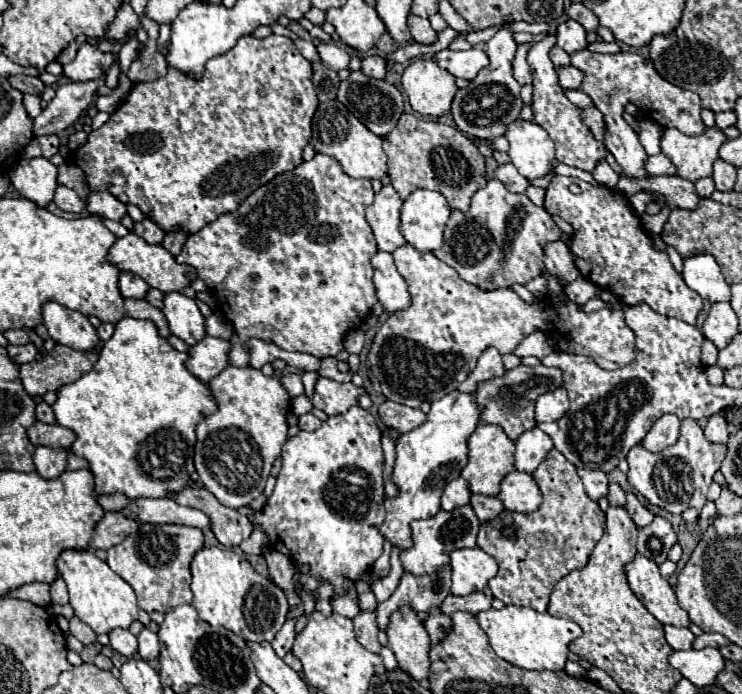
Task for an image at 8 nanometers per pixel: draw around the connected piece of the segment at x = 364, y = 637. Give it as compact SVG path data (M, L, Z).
M360 612L356 618L354 618L354 634L356 634L356 638L358 638L358 642L366 648L366 650L370 650L370 652L374 652L374 654L378 654L380 652L380 642L378 642L378 626L376 626L376 622L374 622L374 612Z

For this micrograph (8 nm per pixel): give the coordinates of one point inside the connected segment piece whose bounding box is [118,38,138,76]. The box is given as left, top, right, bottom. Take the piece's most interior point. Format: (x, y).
(126, 56)

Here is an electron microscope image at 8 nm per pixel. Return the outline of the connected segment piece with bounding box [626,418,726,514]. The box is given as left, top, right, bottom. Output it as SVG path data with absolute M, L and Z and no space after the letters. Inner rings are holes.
M686 418L684 436L680 436L674 446L668 446L656 454L642 450L642 446L634 446L626 456L630 466L626 476L630 486L640 492L652 506L658 506L670 514L682 514L686 508L702 508L706 504L708 486L712 484L712 476L718 472L724 456L726 446L706 442L698 422Z

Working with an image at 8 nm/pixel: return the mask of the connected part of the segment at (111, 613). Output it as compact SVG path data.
M64 550L58 556L56 566L68 586L70 606L74 608L74 614L96 634L108 634L114 628L128 628L134 620L138 620L138 604L132 586L124 582L116 572L112 572L106 562L96 558L94 552Z

